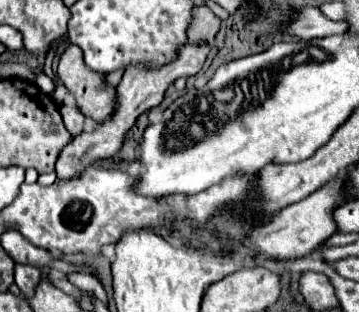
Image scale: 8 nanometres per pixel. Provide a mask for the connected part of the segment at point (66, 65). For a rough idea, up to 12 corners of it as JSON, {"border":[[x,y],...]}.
{"border":[[70,44],[58,78],[78,110],[104,122],[114,110],[114,88],[90,70]]}

